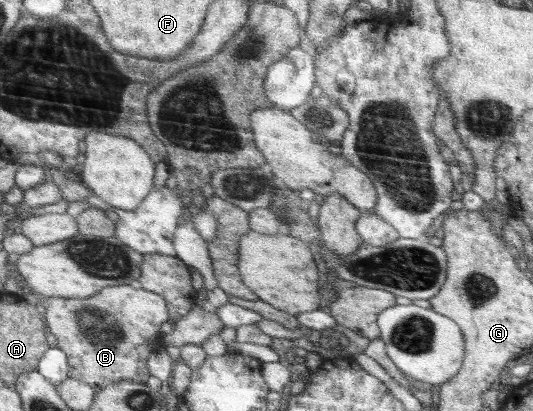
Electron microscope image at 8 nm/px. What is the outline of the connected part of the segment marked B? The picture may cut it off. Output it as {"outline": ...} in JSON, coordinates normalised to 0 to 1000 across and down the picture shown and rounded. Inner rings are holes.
{"outline":[[[242,691],[199,698],[182,718],[165,725],[88,725],[88,742],[88,786],[94,786],[98,810],[109,820],[109,842],[128,859],[133,920],[174,939],[182,954],[233,925],[276,934],[283,922],[278,871],[311,844],[310,818],[296,815],[306,791],[321,779],[311,720],[280,708],[259,691]]]}

